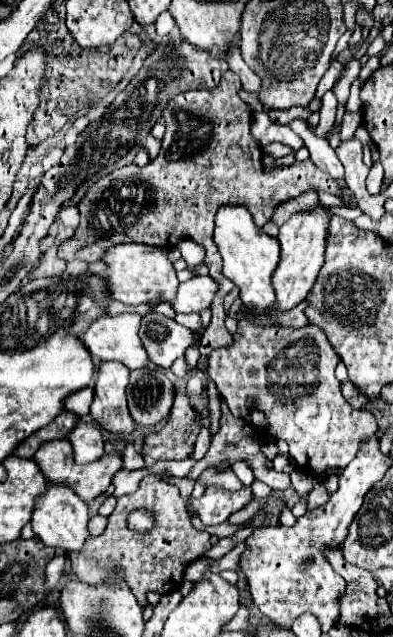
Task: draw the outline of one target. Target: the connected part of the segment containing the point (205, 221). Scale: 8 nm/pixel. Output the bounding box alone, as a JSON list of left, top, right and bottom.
[58,70,342,434]

